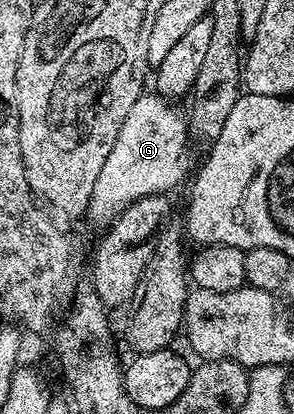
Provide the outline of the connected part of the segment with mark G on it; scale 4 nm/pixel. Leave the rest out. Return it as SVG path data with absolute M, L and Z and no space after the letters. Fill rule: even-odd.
M140 94L134 109L126 113L122 129L118 129L118 141L114 141L114 149L110 149L110 157L106 157L102 173L98 173L98 181L94 181L94 193L90 193L86 219L99 229L106 229L134 201L147 195L164 195L171 187L178 186L188 171L188 139L190 132L184 111L180 112L163 95Z

